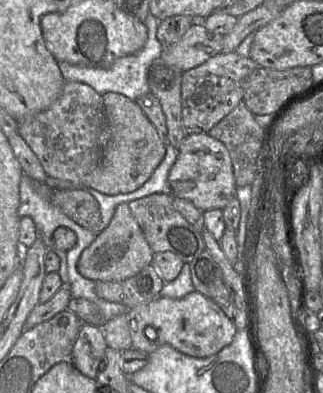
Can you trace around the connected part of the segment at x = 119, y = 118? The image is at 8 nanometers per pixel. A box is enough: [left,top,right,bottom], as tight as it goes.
[88,92,167,195]

